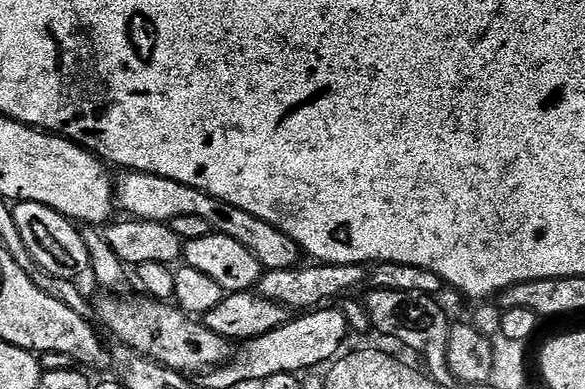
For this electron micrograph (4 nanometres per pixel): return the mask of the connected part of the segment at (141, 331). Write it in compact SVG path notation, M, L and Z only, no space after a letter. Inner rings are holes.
M103 293L99 300L94 300L93 311L96 316L99 314L100 321L119 338L116 340L122 346L149 357L162 367L184 373L203 373L228 362L233 351L232 344L213 333L213 329L209 329L198 318L187 315L167 301L150 297L122 299L121 296L119 293Z

